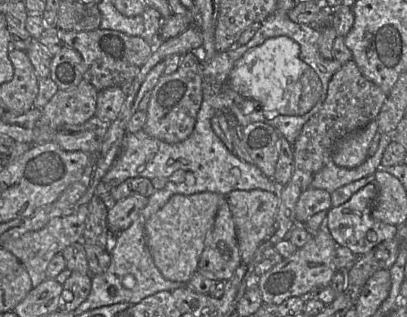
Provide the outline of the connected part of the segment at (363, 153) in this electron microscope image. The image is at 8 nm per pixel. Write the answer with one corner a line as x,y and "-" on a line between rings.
374,119
365,127
342,138
333,150
333,162
348,169
360,166
368,157
368,148
377,131
378,123

